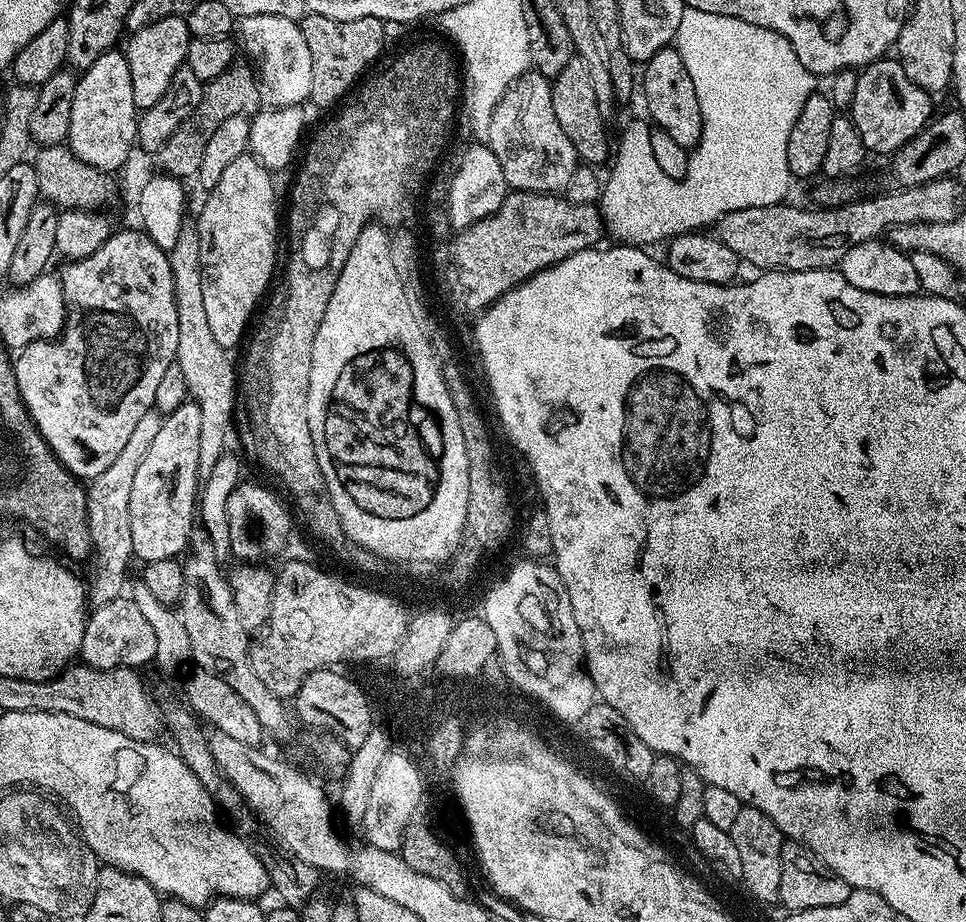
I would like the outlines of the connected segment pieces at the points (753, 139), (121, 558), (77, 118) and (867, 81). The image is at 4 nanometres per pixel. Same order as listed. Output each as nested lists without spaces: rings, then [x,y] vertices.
[[[685,7],[682,14],[682,22],[678,22],[678,30],[674,47],[680,51],[682,62],[686,66],[686,74],[690,74],[690,82],[694,82],[694,94],[698,98],[698,110],[700,111],[700,141],[691,149],[688,158],[688,169],[684,175],[677,178],[668,176],[662,170],[662,166],[658,166],[656,159],[651,154],[645,155],[645,160],[640,160],[640,147],[643,149],[646,144],[645,137],[640,136],[640,132],[636,128],[628,128],[620,136],[620,145],[615,145],[614,159],[611,161],[612,177],[603,185],[599,196],[599,203],[604,204],[604,224],[608,227],[608,232],[613,236],[613,241],[622,244],[631,244],[633,246],[652,246],[648,244],[656,244],[667,241],[674,236],[683,236],[685,232],[695,232],[702,230],[708,226],[715,225],[720,217],[725,216],[727,212],[734,210],[746,210],[750,206],[770,206],[771,204],[779,204],[785,199],[784,196],[788,192],[788,187],[794,183],[794,177],[790,166],[788,165],[788,143],[790,142],[790,134],[794,130],[794,126],[798,122],[798,118],[802,114],[802,110],[806,106],[806,102],[817,91],[817,77],[806,66],[802,66],[802,62],[798,58],[798,54],[794,50],[794,46],[781,32],[775,32],[769,28],[763,28],[757,24],[751,24],[745,20],[739,20],[733,16],[723,16],[722,14],[714,14],[706,10],[698,10],[697,8]]]
[[[153,410],[142,414],[138,426],[126,441],[118,458],[95,476],[87,485],[88,494],[88,529],[92,539],[90,565],[92,569],[86,576],[86,600],[93,609],[101,608],[103,604],[116,600],[121,596],[122,584],[129,575],[128,562],[133,561],[132,543],[130,542],[130,485],[134,482],[134,474],[138,471],[142,458],[146,458],[146,450],[150,450],[150,442],[160,429],[161,413]]]
[[[109,50],[89,68],[83,69],[76,81],[74,106],[70,106],[70,130],[67,147],[79,160],[102,172],[116,174],[131,154],[136,143],[138,109],[134,102],[134,86],[130,86],[130,62],[123,51]]]
[[[881,58],[867,65],[859,73],[856,90],[852,99],[850,119],[856,125],[865,149],[869,153],[897,152],[902,145],[910,142],[933,119],[933,97],[912,81],[899,59]]]

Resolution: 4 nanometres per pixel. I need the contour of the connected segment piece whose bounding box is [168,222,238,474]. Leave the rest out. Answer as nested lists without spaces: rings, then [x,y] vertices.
[[[185,222],[180,228],[174,246],[168,252],[168,261],[174,280],[174,302],[178,306],[178,350],[175,364],[182,370],[182,378],[186,378],[186,386],[191,403],[198,406],[202,414],[202,434],[198,437],[198,462],[201,473],[207,474],[218,458],[226,451],[226,434],[233,427],[232,407],[238,404],[238,372],[228,361],[229,353],[214,339],[210,325],[206,319],[206,305],[202,299],[202,270],[200,269],[200,239],[196,233],[195,223]]]

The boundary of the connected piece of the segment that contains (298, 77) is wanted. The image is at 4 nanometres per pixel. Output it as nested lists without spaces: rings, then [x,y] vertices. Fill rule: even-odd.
[[[257,16],[256,44],[260,47],[260,68],[258,76],[267,93],[269,105],[278,108],[295,108],[303,105],[312,95],[312,63],[310,62],[310,46],[306,46],[306,38],[299,23],[281,16]]]

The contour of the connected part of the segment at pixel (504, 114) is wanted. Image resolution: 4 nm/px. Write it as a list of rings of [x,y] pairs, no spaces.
[[[535,70],[523,72],[517,80],[502,94],[493,116],[486,121],[488,148],[494,150],[494,158],[502,166],[502,174],[506,174],[509,189],[517,192],[546,192],[560,194],[567,189],[574,174],[578,157],[570,138],[566,138],[566,130],[558,126],[558,118],[554,114],[552,86],[550,80]]]

